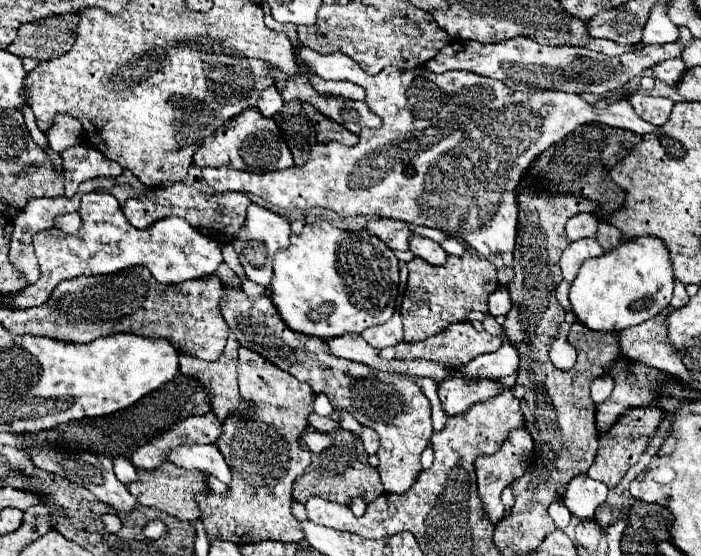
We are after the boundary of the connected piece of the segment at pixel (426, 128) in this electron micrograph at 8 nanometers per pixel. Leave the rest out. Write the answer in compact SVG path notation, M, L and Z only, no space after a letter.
M305 45L297 49L297 59L301 65L321 79L331 81L351 81L367 91L367 105L375 115L381 117L383 125L379 129L363 129L359 143L355 147L345 147L339 141L317 143L309 149L305 165L271 171L271 173L249 173L235 167L205 167L203 179L217 193L229 191L249 191L279 209L311 209L323 207L339 215L373 215L399 219L409 225L425 225L441 229L451 237L459 237L471 245L477 253L489 257L495 253L511 253L515 245L517 231L517 199L515 187L521 181L527 167L553 143L561 141L565 135L573 133L585 123L603 123L611 127L621 127L635 131L639 135L657 131L659 127L643 121L629 101L617 101L603 109L589 105L575 93L563 91L513 91L501 81L489 77L479 77L477 73L449 71L443 75L429 73L425 67L417 69L397 69L385 67L377 75L365 73L357 61L349 55L317 53Z

